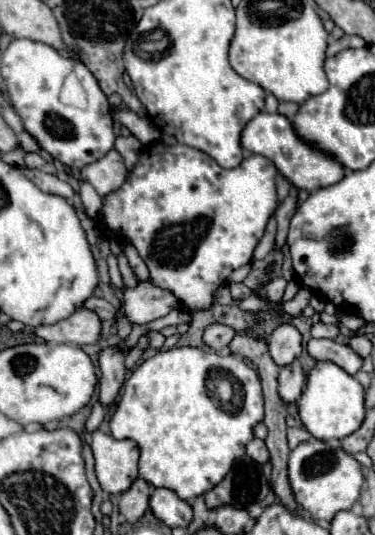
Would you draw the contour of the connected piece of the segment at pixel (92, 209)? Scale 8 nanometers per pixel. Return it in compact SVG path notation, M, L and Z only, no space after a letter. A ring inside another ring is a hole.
M87 181L81 183L81 187L79 187L79 197L81 197L81 201L83 201L85 209L87 209L87 215L89 215L91 219L97 219L101 207L103 207L103 201L101 201L101 197L97 195L97 191L95 191Z

